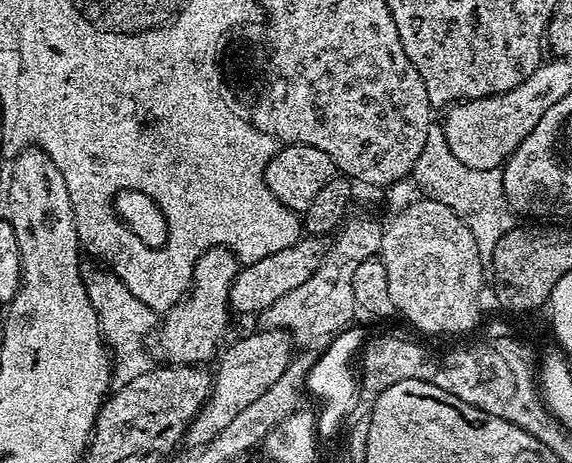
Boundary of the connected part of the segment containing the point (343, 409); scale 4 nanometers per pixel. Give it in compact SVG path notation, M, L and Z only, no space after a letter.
M350 326L337 333L330 341L328 350L322 350L319 358L306 378L307 391L320 402L320 410L316 416L316 427L321 439L332 437L341 431L346 417L358 404L360 387L356 368L352 366L352 358L361 351L368 338L368 332L360 326Z

